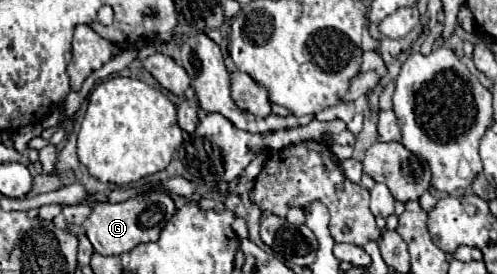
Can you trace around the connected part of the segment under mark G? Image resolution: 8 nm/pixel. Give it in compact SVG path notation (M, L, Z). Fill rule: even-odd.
M151 191L147 195L139 195L127 199L123 203L95 203L89 219L83 223L85 235L89 237L93 249L101 255L123 255L129 253L139 243L149 243L159 239L165 223L175 215L175 203L169 195L161 191Z

